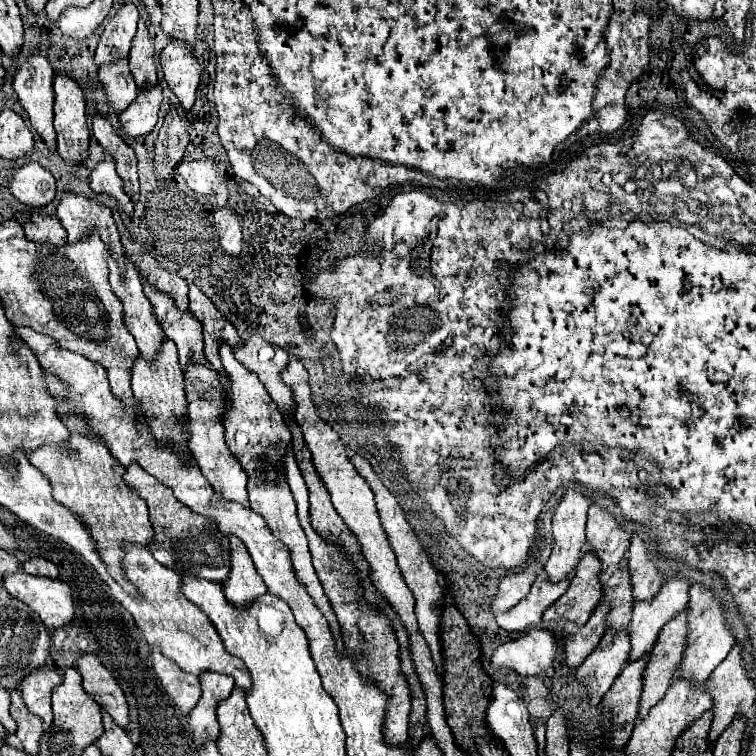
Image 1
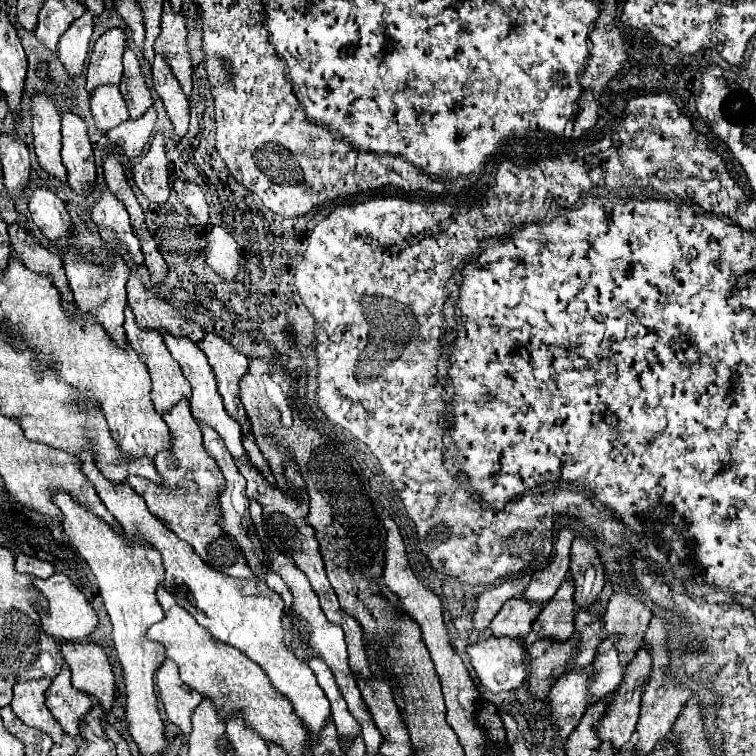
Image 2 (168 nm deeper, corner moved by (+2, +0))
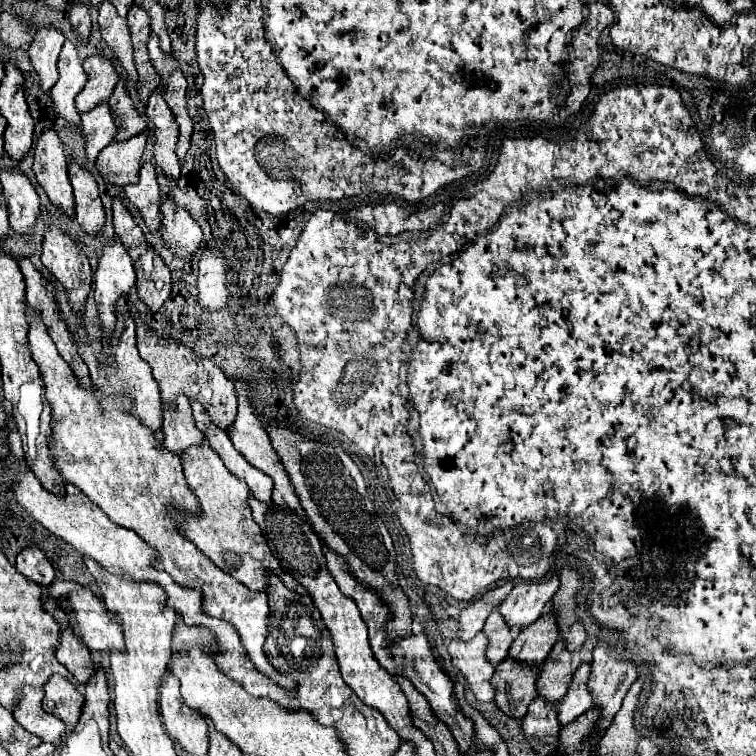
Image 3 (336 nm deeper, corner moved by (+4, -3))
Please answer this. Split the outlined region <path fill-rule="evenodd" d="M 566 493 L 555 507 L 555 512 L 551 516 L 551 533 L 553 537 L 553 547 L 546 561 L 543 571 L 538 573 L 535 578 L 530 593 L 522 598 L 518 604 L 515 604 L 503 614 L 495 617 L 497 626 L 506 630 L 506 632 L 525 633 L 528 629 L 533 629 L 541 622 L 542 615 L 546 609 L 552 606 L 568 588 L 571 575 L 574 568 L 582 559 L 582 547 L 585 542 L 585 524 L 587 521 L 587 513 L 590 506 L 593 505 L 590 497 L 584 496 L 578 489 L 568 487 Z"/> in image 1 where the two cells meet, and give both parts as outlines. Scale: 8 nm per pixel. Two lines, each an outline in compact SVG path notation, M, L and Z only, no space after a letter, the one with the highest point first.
M568 487L565 492L551 516L553 547L543 568L547 580L552 583L559 583L561 580L565 580L566 577L573 575L574 568L582 559L587 513L590 506L593 505L592 499L584 496L578 489Z
M540 571L535 578L530 593L503 614L495 617L497 626L506 632L525 633L541 622L546 609L552 606L568 588L571 577L559 583L547 580L545 572Z

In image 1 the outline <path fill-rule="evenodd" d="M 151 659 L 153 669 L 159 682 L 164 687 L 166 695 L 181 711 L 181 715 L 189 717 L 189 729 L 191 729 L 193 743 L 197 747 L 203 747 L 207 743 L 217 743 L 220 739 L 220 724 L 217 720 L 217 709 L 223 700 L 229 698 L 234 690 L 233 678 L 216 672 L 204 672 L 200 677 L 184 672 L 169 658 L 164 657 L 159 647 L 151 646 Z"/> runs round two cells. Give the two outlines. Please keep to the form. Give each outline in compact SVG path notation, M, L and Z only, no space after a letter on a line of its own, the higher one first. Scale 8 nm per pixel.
M151 646L151 659L155 675L166 695L178 707L181 715L189 717L202 694L199 677L184 672L176 662L164 657L159 647Z
M204 672L199 677L202 689L199 702L189 713L189 729L193 743L203 747L207 743L217 743L220 739L220 724L217 709L223 700L229 698L234 690L233 678L216 672Z

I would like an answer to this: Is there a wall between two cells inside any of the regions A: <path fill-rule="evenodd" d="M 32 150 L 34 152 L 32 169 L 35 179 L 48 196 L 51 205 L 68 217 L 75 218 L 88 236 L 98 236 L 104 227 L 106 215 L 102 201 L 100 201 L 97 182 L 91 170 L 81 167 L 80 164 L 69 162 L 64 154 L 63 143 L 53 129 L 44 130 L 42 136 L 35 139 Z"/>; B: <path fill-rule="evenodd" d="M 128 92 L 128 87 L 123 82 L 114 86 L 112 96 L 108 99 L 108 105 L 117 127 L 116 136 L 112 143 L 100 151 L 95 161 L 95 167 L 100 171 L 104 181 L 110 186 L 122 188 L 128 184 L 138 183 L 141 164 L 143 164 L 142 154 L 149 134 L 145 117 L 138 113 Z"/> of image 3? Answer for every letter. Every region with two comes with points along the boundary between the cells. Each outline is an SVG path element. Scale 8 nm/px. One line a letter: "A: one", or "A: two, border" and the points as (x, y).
A: two, border (69, 162), (68, 177), (74, 198), (75, 217)
B: two, border (147, 130), (144, 129), (123, 141), (113, 140)

